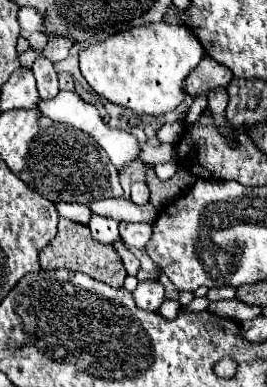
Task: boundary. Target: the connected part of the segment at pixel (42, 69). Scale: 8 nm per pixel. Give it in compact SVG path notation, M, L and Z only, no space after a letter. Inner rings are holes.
M37 59L32 67L33 74L37 82L37 89L41 99L51 99L59 93L59 83L57 83L57 71L50 61Z

